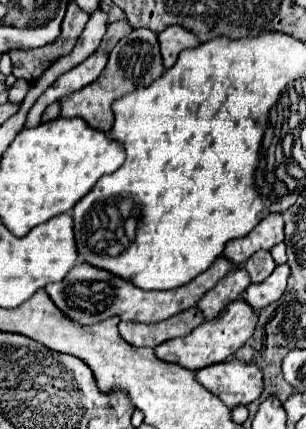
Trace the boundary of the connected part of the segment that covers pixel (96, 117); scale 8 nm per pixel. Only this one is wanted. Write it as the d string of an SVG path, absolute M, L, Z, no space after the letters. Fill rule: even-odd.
M134 29L130 35L122 37L116 43L116 47L110 51L108 63L106 63L102 75L94 83L90 83L86 87L82 87L80 91L74 91L74 93L66 95L64 99L60 99L62 117L84 117L88 125L102 129L102 131L110 131L114 125L112 103L118 97L138 89L138 87L150 85L162 73L164 73L164 65L162 65L158 35L150 29Z

